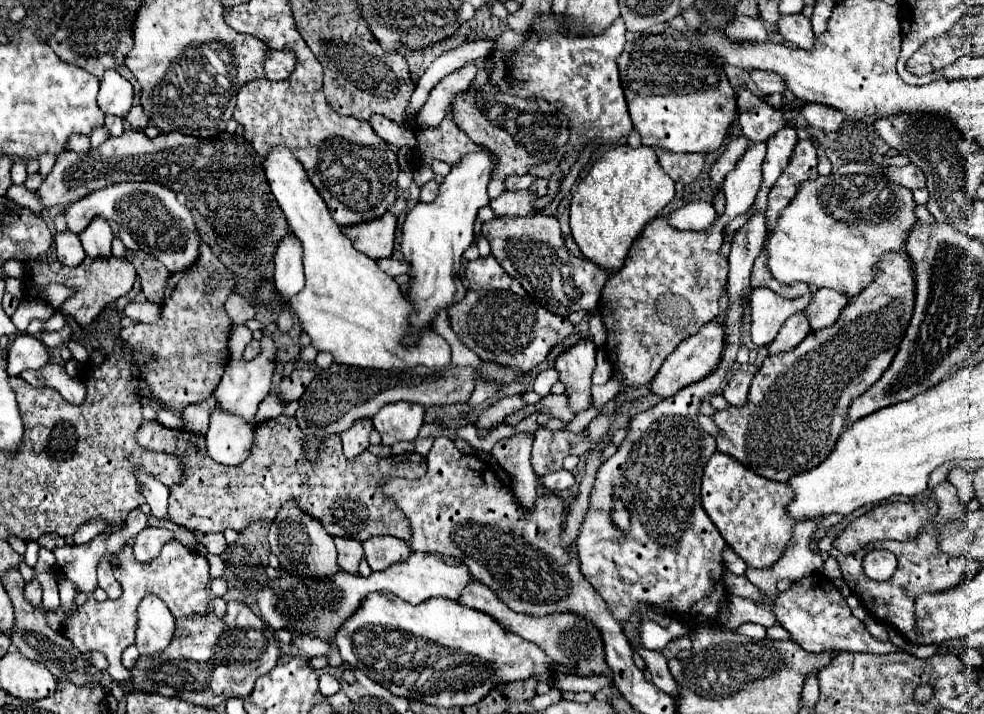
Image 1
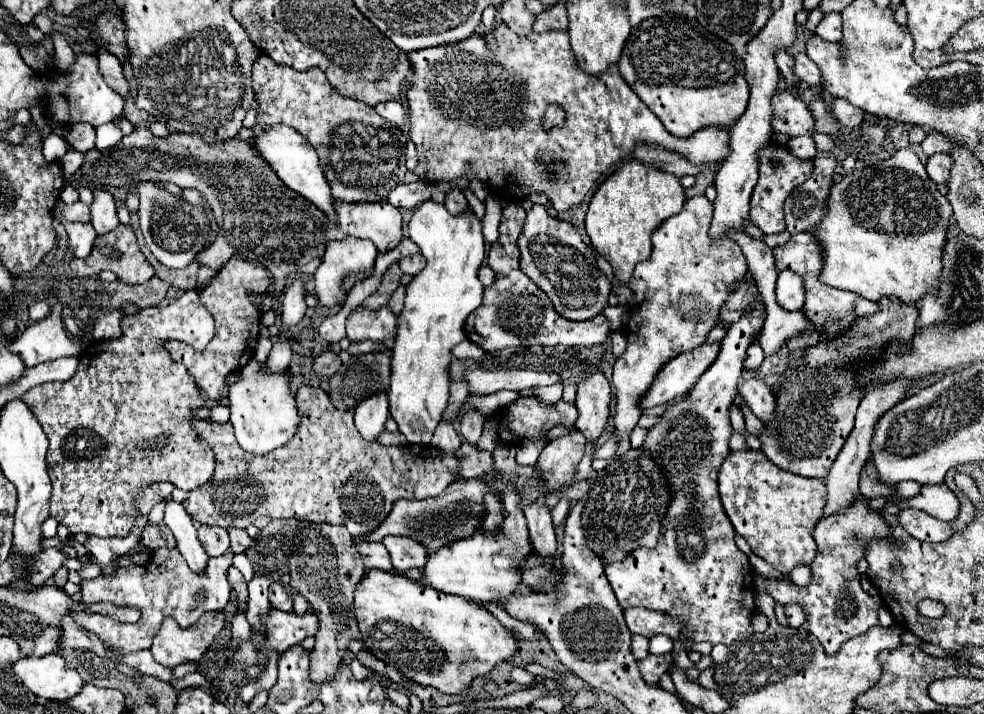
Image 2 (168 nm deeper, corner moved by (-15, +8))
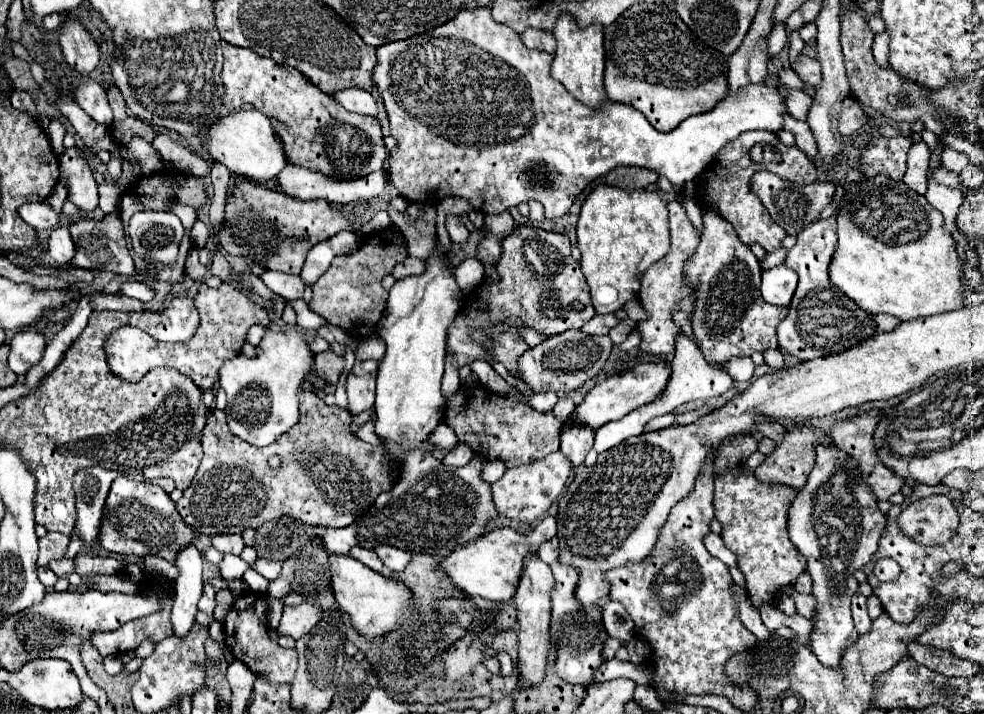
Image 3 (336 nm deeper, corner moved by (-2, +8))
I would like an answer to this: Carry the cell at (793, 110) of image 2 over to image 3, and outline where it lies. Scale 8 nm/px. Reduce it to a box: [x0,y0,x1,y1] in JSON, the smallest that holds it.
[784,115,818,159]

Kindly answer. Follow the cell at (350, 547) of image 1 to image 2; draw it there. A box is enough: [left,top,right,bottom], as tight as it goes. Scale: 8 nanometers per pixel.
[355,539,393,571]

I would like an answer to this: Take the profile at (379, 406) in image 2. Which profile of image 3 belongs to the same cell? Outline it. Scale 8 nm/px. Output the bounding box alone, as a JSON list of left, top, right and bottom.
[346,361,378,415]

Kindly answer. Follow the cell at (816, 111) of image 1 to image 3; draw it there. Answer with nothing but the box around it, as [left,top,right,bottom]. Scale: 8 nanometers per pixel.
[838,97,866,135]

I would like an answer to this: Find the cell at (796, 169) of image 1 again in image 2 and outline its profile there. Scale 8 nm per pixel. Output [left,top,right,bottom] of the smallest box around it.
[785,151,837,235]

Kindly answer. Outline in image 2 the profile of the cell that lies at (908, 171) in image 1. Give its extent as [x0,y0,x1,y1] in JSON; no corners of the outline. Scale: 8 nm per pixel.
[927,153,953,183]

